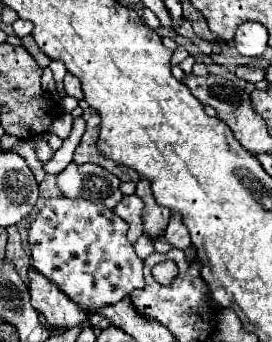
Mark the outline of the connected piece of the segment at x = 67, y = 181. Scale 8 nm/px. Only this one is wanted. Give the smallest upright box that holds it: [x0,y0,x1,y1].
[57,161,123,209]

